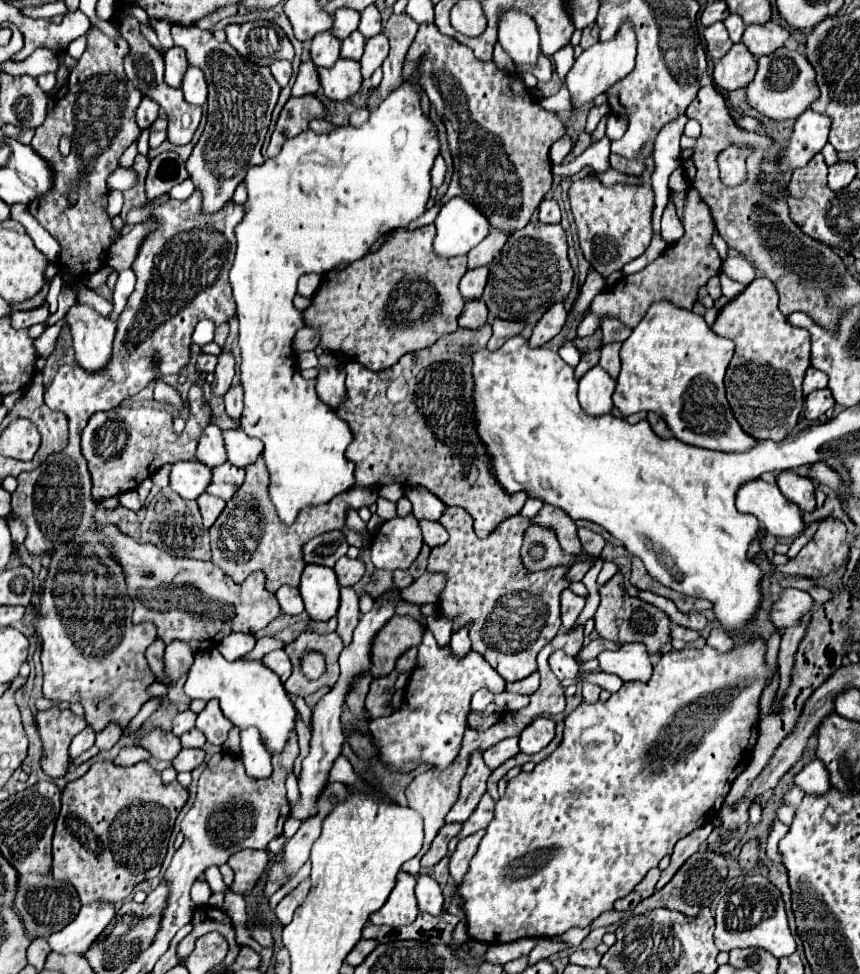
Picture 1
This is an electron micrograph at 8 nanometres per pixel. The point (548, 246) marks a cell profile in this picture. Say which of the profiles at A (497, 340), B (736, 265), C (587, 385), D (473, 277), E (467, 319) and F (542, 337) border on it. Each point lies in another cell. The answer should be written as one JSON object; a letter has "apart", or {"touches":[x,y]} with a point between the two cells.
{"A":{"touches":[510,320]},"B":"apart","C":"apart","D":{"touches":[486,281]},"E":{"touches":[486,307]},"F":{"touches":[548,309]}}

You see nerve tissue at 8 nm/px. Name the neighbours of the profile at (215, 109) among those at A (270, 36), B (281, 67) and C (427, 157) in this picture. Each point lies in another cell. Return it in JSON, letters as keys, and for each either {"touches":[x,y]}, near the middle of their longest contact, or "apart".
{"A":{"touches":[245,57]},"B":{"touches":[274,78]},"C":{"touches":[250,168]}}

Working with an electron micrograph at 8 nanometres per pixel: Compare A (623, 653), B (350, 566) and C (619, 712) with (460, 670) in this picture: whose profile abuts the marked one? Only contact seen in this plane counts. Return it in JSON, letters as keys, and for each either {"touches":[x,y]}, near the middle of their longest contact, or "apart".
{"A":"apart","B":"apart","C":"apart"}

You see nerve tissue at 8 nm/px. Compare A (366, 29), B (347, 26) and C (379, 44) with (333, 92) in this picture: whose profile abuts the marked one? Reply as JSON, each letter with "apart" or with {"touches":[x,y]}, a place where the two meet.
{"A":"apart","B":"apart","C":{"touches":[359,70]}}

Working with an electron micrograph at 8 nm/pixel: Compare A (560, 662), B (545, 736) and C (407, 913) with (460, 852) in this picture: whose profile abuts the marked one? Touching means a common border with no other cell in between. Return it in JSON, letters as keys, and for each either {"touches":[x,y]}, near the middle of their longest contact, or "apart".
{"A":"apart","B":"apart","C":"apart"}

